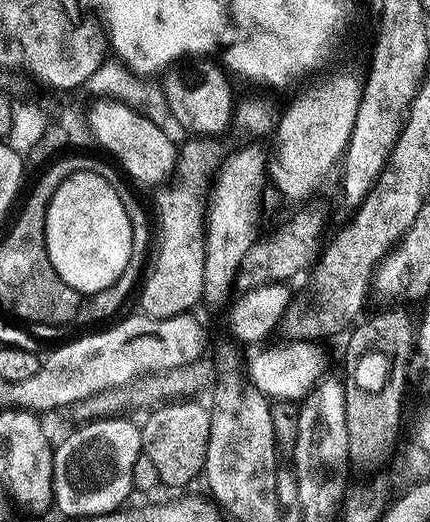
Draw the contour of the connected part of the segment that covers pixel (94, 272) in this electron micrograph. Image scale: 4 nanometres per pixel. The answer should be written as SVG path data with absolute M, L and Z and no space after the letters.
M97 170L77 172L50 195L44 255L67 289L89 294L112 286L132 255L130 210Z

